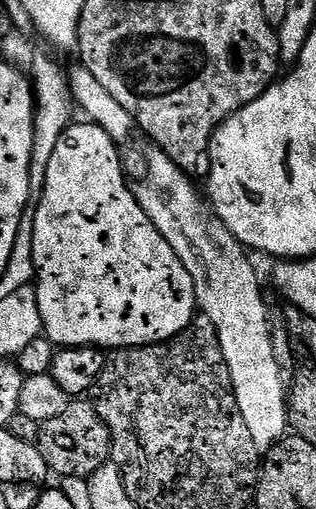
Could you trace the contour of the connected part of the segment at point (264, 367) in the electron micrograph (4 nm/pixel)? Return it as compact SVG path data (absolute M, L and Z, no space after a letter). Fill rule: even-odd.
M154 147L151 150L146 157L147 177L133 182L134 197L148 219L152 219L156 231L160 231L164 239L168 239L168 247L176 251L188 275L192 275L201 316L212 319L212 327L216 327L220 351L224 351L224 363L228 363L228 371L232 375L236 403L240 403L240 415L244 415L244 423L248 423L248 432L258 450L268 451L288 433L288 387L280 379L280 367L276 367L276 359L272 355L270 310L268 301L262 298L258 273L254 270L253 263L246 258L248 253L244 246L231 233L227 233L221 221L212 215L207 198L194 186L197 184L191 177L183 169L176 167L174 160L162 149Z

